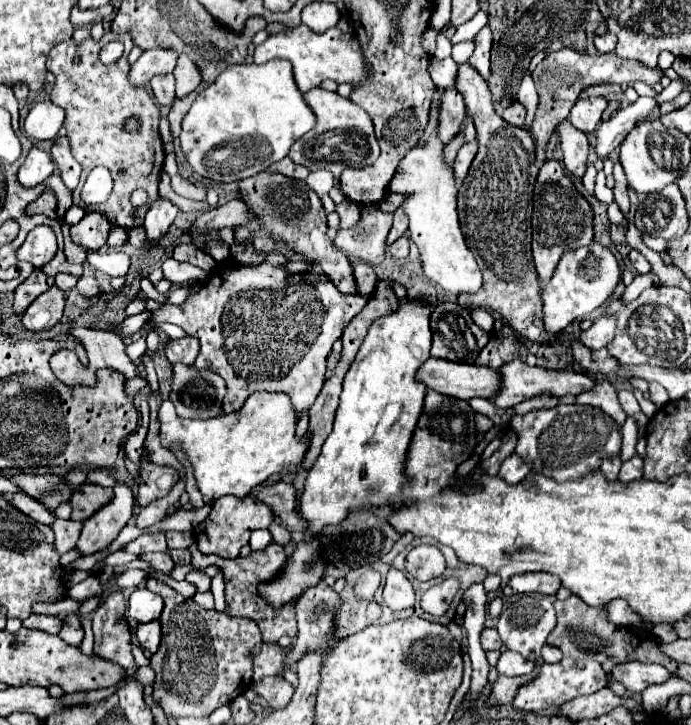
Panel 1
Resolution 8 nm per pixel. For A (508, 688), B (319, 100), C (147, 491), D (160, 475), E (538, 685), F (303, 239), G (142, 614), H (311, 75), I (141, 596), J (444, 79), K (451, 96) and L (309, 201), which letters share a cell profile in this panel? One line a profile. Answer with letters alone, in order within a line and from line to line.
A
B
C D
E
F L
G I
H
J
K

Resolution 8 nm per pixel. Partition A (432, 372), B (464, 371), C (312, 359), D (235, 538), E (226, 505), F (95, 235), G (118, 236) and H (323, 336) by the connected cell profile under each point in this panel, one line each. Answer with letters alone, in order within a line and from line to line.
A B
C H
D E
F
G

